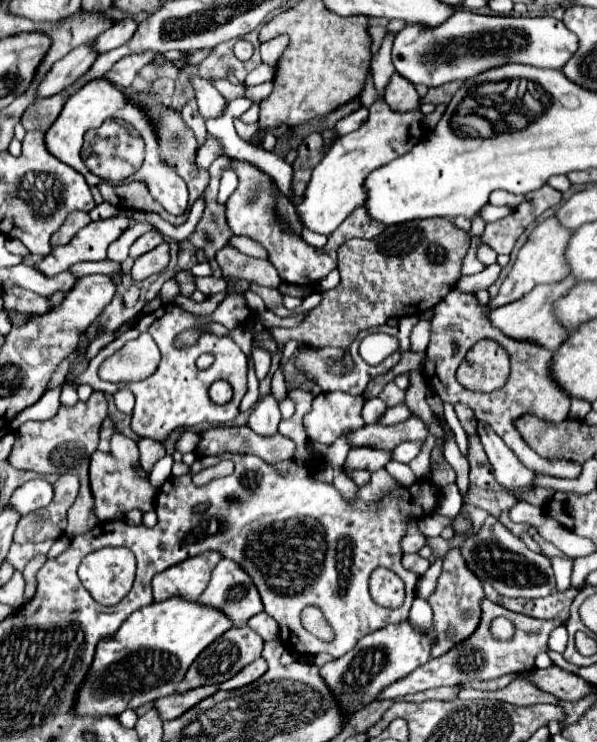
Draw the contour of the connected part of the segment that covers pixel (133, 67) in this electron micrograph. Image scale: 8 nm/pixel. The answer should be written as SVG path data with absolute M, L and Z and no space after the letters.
M139 53L139 55L127 55L121 61L117 61L113 65L113 69L109 69L109 73L105 73L105 79L111 81L113 85L117 85L119 89L127 89L135 75L139 73L141 67L145 67L147 63L151 63L151 59L155 57L155 53Z

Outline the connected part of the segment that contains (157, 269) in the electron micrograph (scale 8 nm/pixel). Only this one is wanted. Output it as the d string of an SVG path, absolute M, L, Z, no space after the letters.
M161 243L159 247L155 247L149 253L135 259L133 269L131 269L131 279L133 281L143 281L151 275L163 273L167 263L169 263L169 245Z

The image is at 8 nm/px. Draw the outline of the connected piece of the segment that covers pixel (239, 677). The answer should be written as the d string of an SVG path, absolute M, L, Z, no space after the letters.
M259 657L257 661L253 661L253 663L247 665L245 669L241 669L241 673L237 673L235 677L231 677L231 681L223 681L223 683L217 685L217 687L219 687L219 689L237 689L237 687L243 687L243 685L259 679L267 669L267 662L263 657Z

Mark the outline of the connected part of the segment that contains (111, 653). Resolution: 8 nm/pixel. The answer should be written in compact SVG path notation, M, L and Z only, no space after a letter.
M171 597L167 601L151 603L147 607L137 609L137 613L131 613L123 621L121 629L117 629L113 637L105 637L99 641L93 665L89 667L81 689L77 689L73 711L77 715L87 717L117 717L127 709L139 709L145 703L173 695L177 685L185 677L189 665L197 659L197 655L231 627L233 623L221 611L203 607L195 601L185 601L183 597Z

